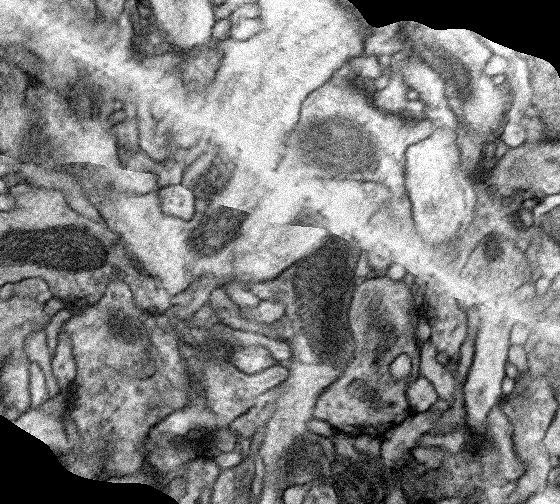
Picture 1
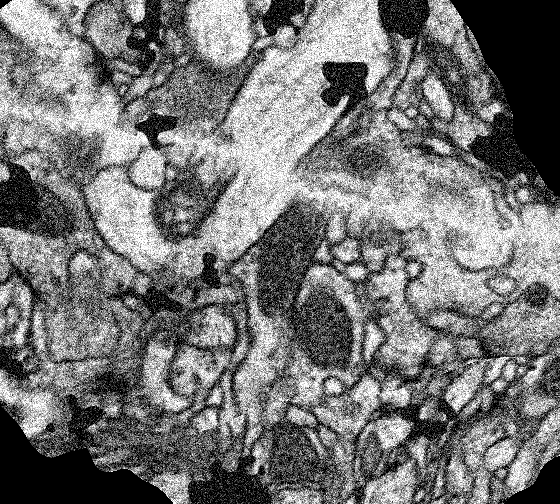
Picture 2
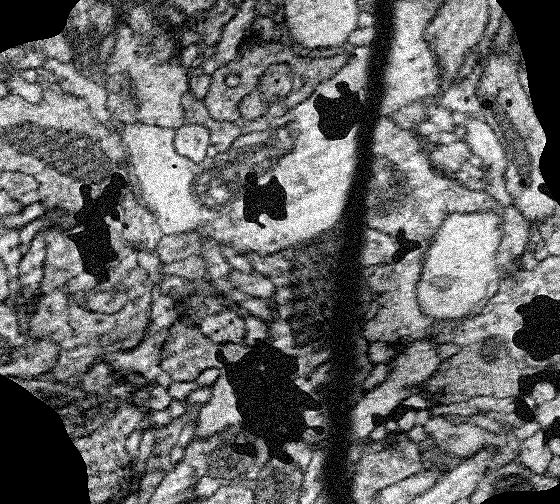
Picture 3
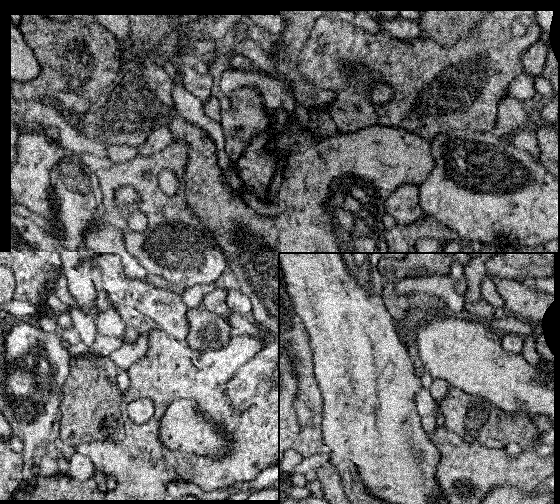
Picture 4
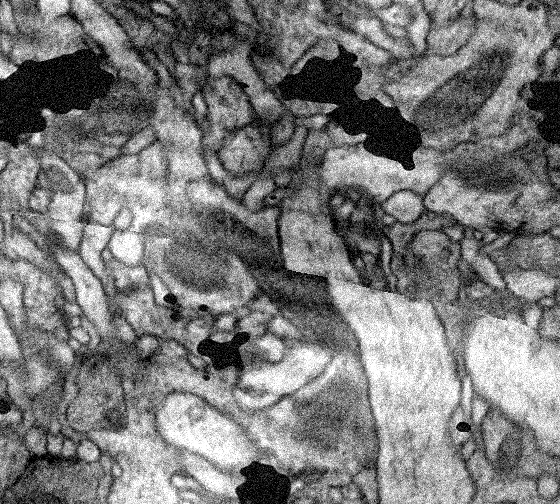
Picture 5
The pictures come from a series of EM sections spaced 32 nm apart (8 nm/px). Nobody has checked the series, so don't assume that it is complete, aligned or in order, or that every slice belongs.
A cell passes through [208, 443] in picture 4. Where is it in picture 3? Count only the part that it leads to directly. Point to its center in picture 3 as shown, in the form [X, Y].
[460, 284]

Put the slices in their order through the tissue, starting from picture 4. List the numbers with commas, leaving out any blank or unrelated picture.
4, 2, 5, 3, 1

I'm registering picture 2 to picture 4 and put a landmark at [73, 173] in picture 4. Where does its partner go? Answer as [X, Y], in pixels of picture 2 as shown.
[368, 460]

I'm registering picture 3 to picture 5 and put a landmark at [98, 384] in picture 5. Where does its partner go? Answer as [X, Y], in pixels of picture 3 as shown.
[456, 381]

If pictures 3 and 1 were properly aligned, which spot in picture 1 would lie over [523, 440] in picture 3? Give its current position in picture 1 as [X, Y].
[558, 317]

